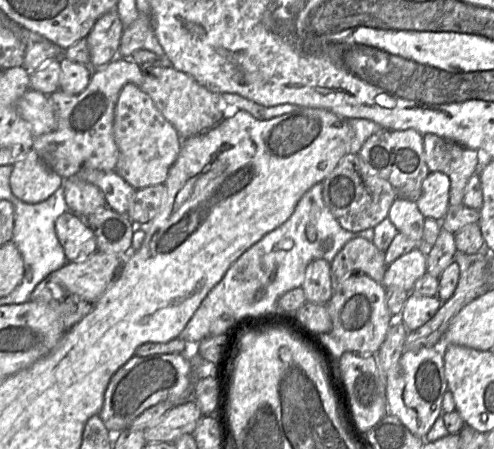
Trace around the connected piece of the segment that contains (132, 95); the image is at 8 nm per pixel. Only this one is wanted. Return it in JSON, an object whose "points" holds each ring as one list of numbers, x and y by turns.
{"points":[[133,83,125,84,120,91,114,112,113,134,119,150,115,167,117,174,136,190,164,184,178,158,183,139,150,96]]}

